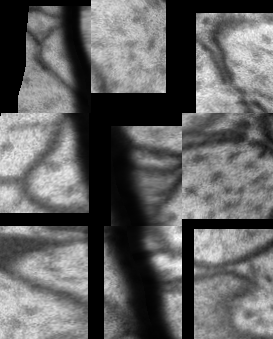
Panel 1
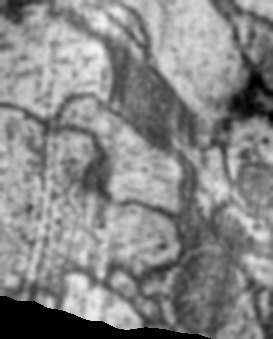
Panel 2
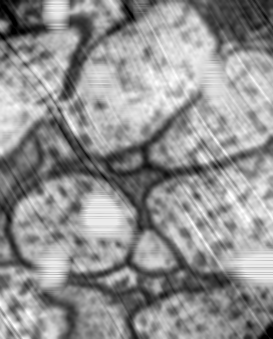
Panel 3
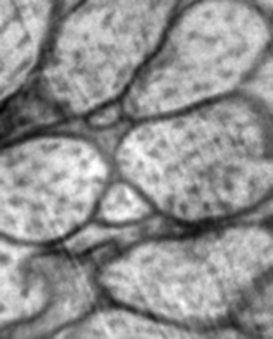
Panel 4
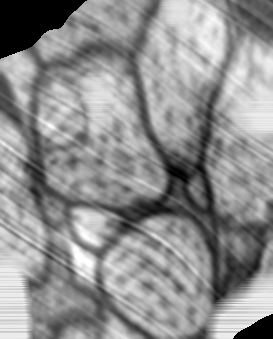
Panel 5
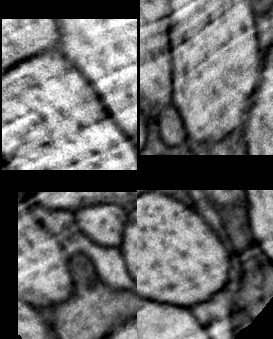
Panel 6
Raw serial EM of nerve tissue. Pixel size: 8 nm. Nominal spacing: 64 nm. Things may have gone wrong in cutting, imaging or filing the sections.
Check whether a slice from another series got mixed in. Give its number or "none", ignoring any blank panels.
2

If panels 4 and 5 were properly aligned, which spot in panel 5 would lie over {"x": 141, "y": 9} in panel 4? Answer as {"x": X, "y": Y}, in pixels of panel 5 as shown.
{"x": 255, "y": 91}

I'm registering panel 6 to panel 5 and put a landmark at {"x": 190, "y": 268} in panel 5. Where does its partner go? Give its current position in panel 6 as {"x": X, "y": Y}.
{"x": 183, "y": 236}

